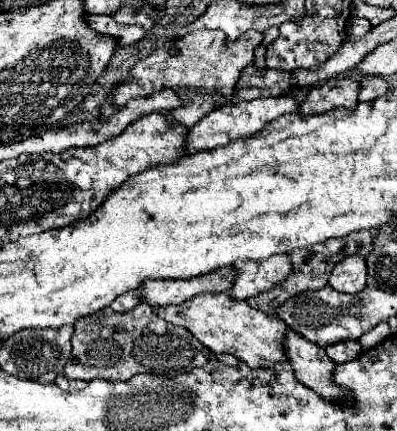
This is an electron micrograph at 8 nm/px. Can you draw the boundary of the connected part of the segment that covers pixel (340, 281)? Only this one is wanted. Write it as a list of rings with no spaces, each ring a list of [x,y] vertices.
[[[350,256],[334,266],[330,272],[328,284],[344,294],[356,294],[364,290],[366,280],[366,262],[362,256]]]

